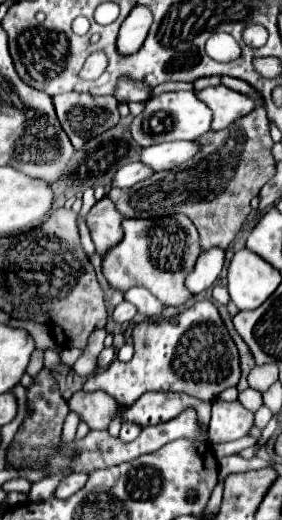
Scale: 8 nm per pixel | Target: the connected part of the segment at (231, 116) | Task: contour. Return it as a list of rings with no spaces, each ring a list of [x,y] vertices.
[[[209,86],[203,90],[193,90],[201,102],[205,102],[213,110],[213,120],[211,120],[211,130],[221,130],[227,128],[233,120],[239,116],[249,114],[255,108],[255,100],[239,94],[235,90],[229,90],[225,86]]]

